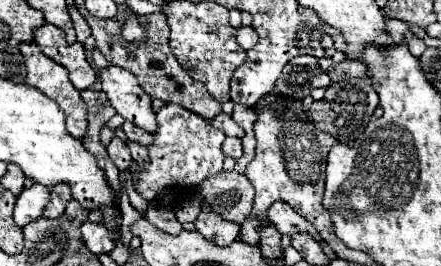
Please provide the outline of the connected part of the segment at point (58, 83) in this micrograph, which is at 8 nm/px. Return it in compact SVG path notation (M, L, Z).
M22 42L22 44L18 46L18 50L22 52L24 62L26 62L26 70L28 70L24 82L26 82L28 86L38 88L38 90L44 92L48 98L52 98L52 100L66 112L68 132L70 132L72 136L76 136L76 138L82 138L82 136L86 134L86 126L88 126L88 122L86 122L86 106L84 106L82 98L80 98L80 92L78 92L78 90L72 86L72 82L68 80L68 70L66 70L64 66L56 64L54 60L50 60L48 56L44 56L34 42Z

